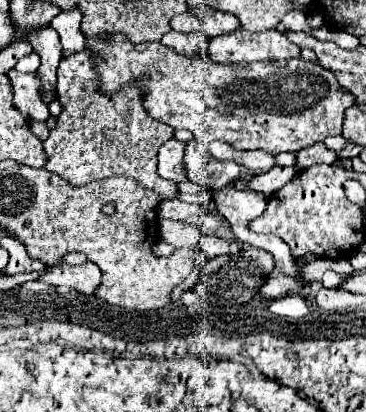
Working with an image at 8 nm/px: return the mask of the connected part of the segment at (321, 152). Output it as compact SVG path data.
M315 143L315 147L307 147L303 151L297 153L297 163L295 163L295 169L297 171L303 171L303 169L309 169L317 163L335 163L337 161L337 155L335 151L327 149L323 143Z

